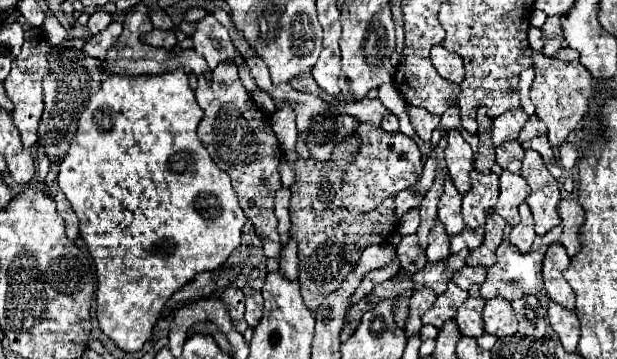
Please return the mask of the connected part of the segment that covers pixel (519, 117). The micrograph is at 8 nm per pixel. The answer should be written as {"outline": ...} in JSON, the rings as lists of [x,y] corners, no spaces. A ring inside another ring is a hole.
{"outline":[[[512,109],[512,111],[498,115],[492,127],[492,143],[498,147],[504,141],[518,139],[518,133],[526,121],[528,121],[528,115],[522,109]]]}

